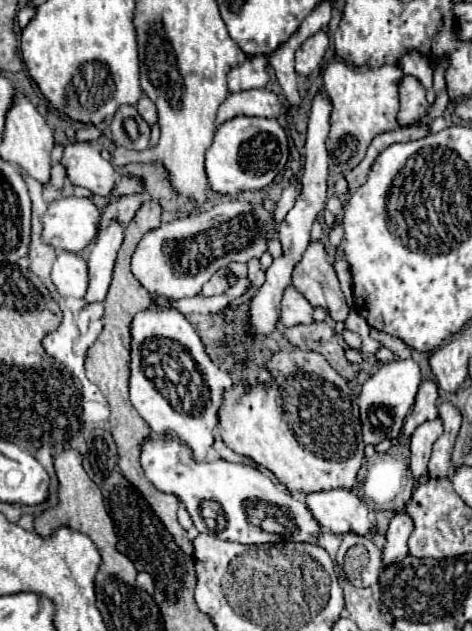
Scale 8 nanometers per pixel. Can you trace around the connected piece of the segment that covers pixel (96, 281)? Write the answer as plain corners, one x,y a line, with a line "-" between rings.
112,223
110,229
102,231
100,237
96,239
90,257
86,259
88,265
88,291
84,297
84,305
104,301
110,279
112,279
112,269
116,261
116,253
122,245
124,229
118,223

